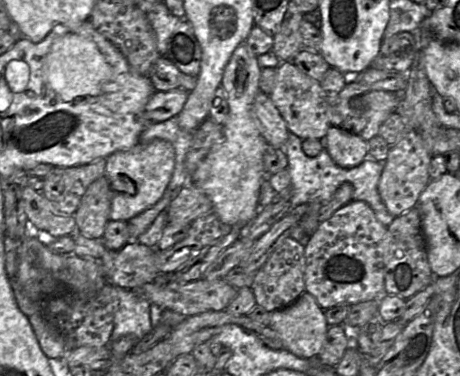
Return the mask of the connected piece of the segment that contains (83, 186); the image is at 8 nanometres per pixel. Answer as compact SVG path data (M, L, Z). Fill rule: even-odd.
M98 158L88 164L53 167L43 178L41 192L60 213L73 215L88 186L105 175L106 163L106 158Z

